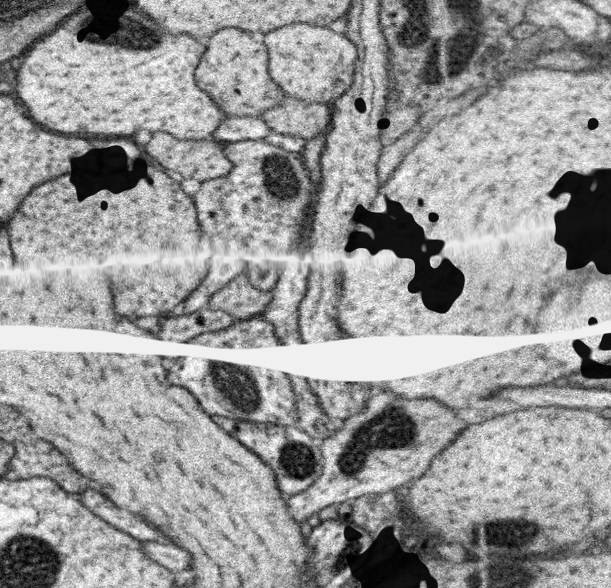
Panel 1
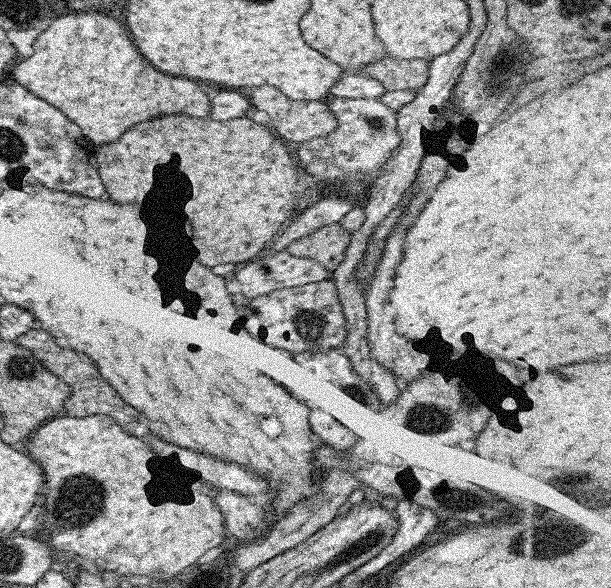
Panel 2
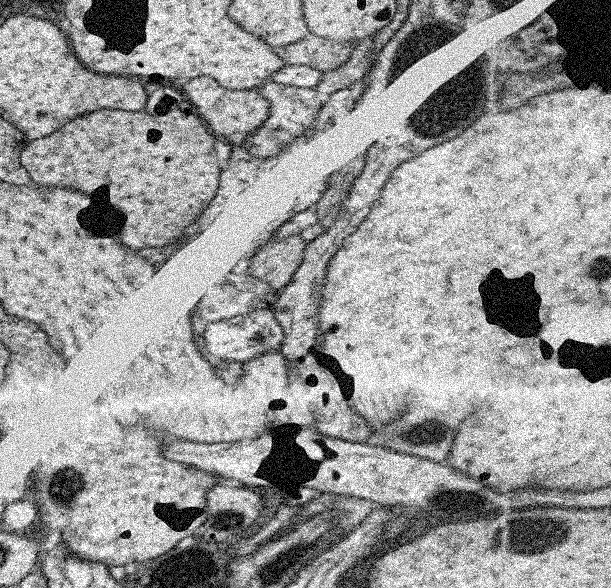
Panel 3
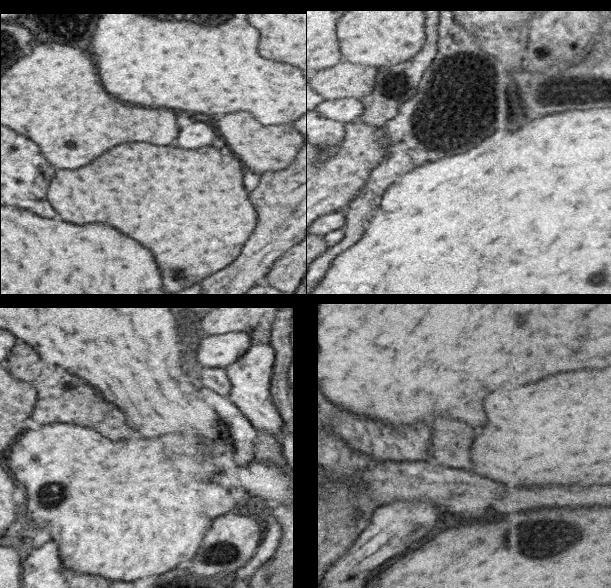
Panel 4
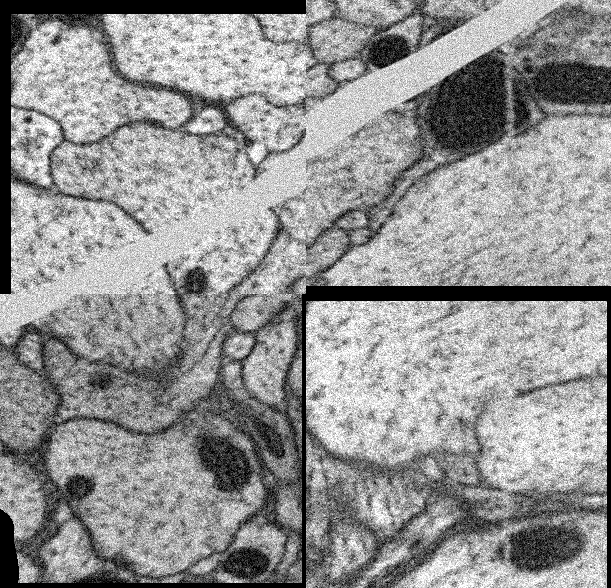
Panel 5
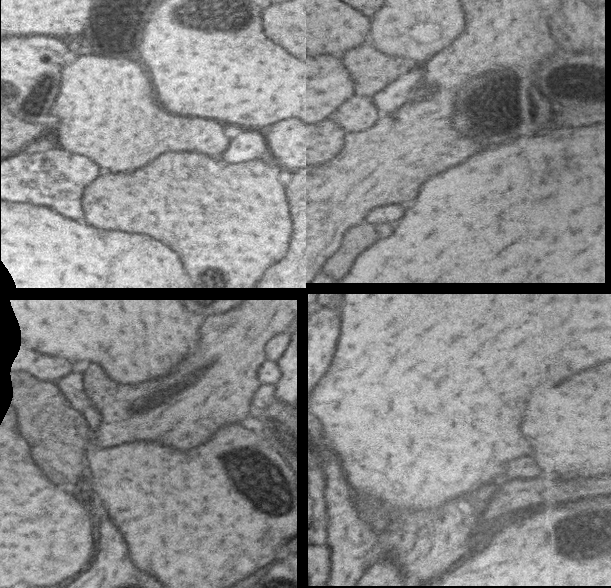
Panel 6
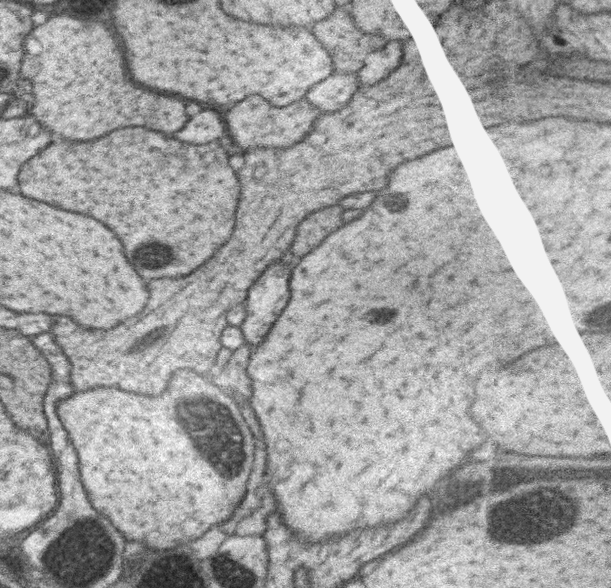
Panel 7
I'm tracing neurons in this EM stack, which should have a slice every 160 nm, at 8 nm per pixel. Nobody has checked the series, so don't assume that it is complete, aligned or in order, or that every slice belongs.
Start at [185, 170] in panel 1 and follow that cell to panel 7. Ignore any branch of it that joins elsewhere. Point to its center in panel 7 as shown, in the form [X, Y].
[252, 123]

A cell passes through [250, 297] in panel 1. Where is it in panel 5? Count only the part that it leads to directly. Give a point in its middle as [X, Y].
[329, 247]

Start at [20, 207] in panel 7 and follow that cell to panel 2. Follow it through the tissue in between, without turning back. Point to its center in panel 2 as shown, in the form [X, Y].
[129, 270]

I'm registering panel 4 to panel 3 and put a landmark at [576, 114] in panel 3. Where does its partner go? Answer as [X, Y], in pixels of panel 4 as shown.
[587, 125]

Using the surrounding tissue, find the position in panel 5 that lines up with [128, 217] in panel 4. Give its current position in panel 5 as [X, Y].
[130, 203]

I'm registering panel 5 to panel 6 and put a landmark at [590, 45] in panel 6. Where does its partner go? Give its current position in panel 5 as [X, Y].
[577, 44]

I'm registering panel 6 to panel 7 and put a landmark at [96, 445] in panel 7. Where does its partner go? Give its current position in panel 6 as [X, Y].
[137, 487]

